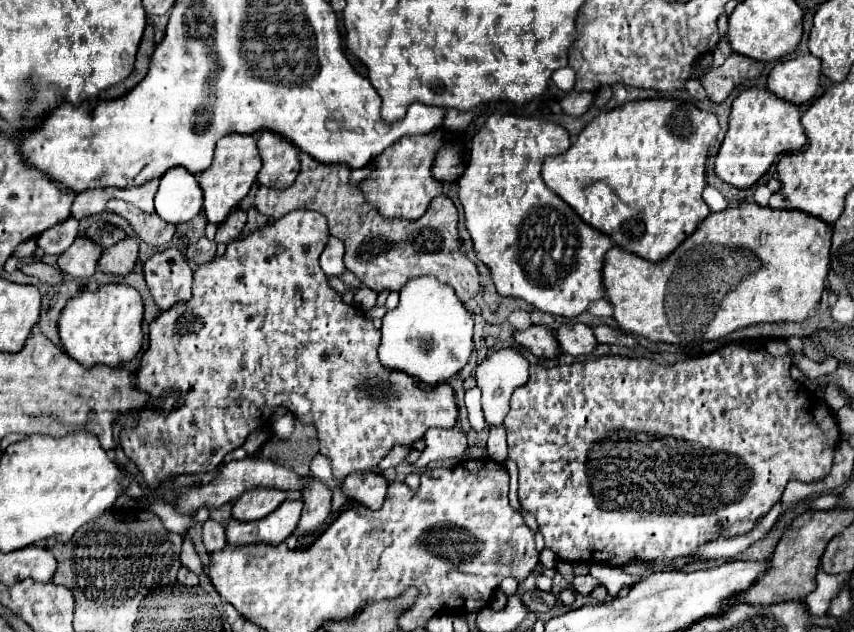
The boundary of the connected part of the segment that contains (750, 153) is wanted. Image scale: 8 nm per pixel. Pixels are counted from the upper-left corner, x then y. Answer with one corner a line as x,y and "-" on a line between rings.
751,86
735,100
729,114
729,130
715,156
715,174
737,188
753,186
775,162
777,154
797,152
805,146
805,128
799,122
799,106
785,102
769,90

